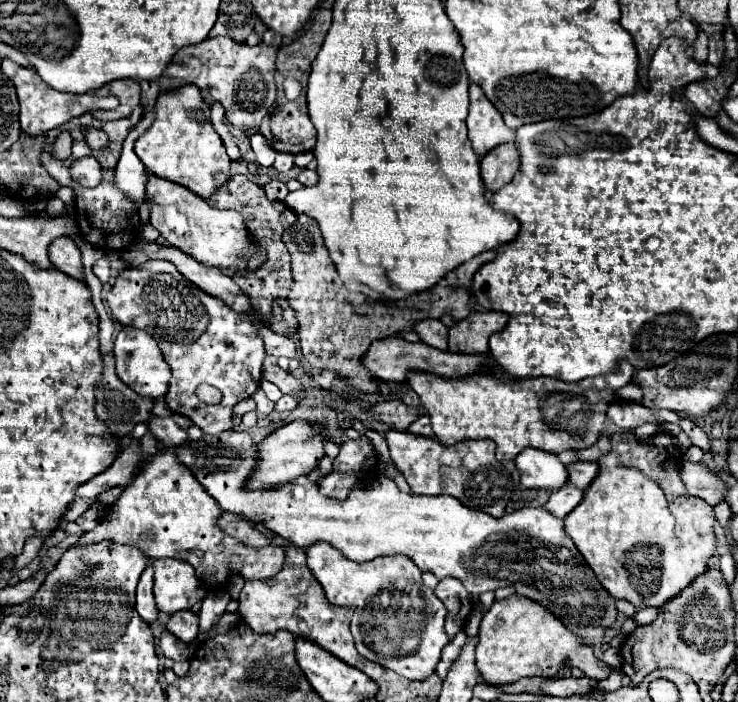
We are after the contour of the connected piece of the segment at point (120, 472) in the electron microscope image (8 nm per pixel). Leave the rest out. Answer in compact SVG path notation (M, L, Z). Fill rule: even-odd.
M133 443L129 449L119 453L119 457L113 461L113 465L109 469L95 475L93 479L81 483L75 489L75 497L93 499L95 495L99 495L101 491L105 491L105 489L109 489L113 485L127 485L131 481L131 475L133 475L139 461L141 461L139 443Z

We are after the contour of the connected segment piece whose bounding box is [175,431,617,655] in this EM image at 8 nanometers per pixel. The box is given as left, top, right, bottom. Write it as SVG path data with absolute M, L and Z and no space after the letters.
M223 431L219 435L203 435L199 441L189 441L187 445L175 449L179 461L187 465L205 491L217 499L223 511L231 511L263 523L273 533L281 535L287 541L293 541L297 547L309 547L315 541L327 541L339 551L347 553L351 561L363 563L371 561L381 555L395 555L403 553L415 561L421 571L435 573L437 579L447 575L457 577L463 581L465 589L475 597L485 591L495 591L497 587L513 585L517 595L533 599L549 609L561 623L577 635L583 645L589 645L595 655L601 653L605 633L613 627L617 619L615 599L609 595L603 585L597 581L593 569L585 563L583 555L573 545L571 537L563 531L563 521L547 513L543 507L523 507L513 513L505 513L503 517L495 519L483 511L469 509L461 505L455 497L449 495L409 495L399 491L399 487L389 477L377 477L365 489L353 489L345 501L335 501L329 497L319 495L317 483L309 481L307 477L297 477L287 485L273 487L273 489L259 489L259 491L245 491L243 485L251 475L255 463L255 441L245 431Z

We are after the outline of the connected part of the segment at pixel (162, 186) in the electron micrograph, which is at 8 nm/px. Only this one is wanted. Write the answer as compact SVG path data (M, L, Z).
M153 173L147 175L147 203L149 221L163 235L163 239L205 265L223 269L257 269L265 261L265 253L259 247L251 245L247 227L243 225L239 211L211 207L191 189L171 183Z

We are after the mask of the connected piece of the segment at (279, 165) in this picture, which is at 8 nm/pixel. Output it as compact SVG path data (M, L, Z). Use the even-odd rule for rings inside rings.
M277 153L273 167L275 167L277 171L281 171L281 173L287 173L287 171L293 167L293 159L295 159L293 153Z

